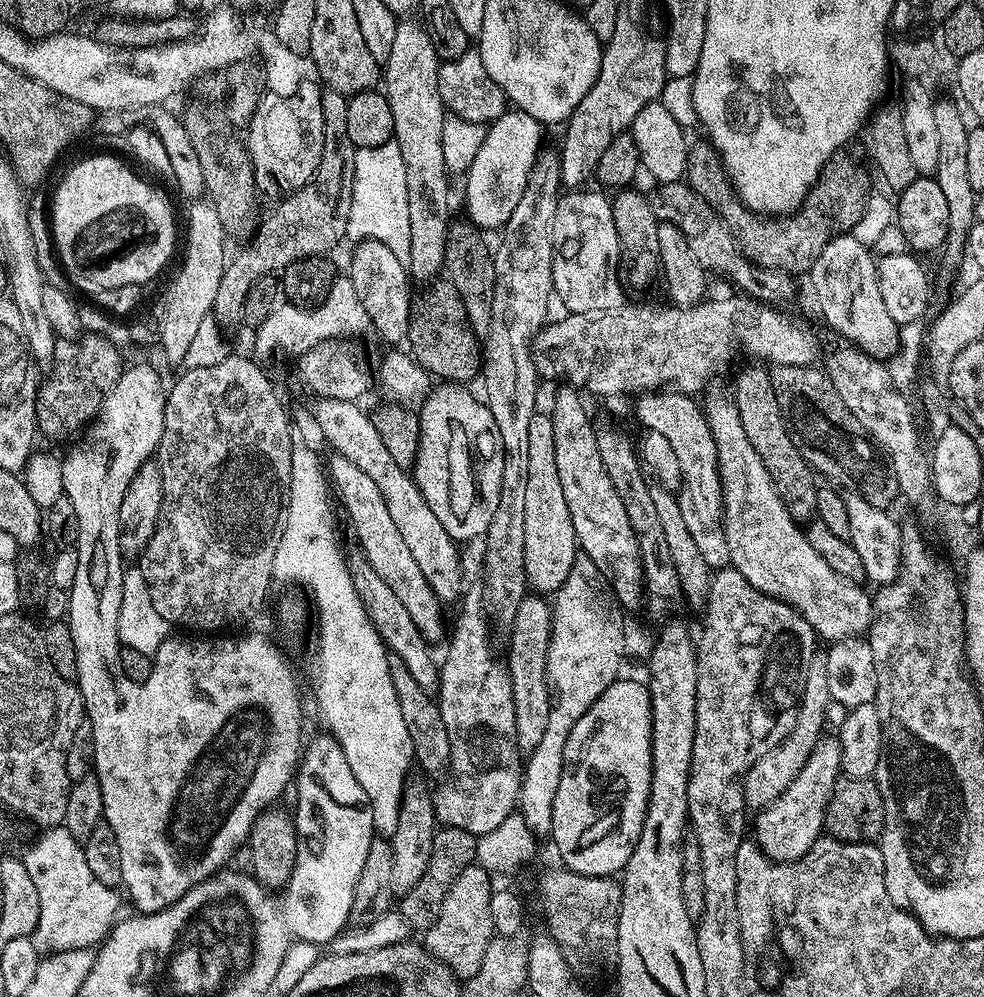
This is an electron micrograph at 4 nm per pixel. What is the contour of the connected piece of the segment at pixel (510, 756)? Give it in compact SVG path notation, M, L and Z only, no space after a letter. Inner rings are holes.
M479 587L467 589L460 606L456 629L451 629L447 641L448 653L438 668L438 703L446 734L450 734L450 768L456 777L435 793L434 803L441 825L461 828L479 838L501 829L506 818L517 811L522 753L516 746L514 694L508 669L503 659L496 660L488 641L490 621L483 591Z

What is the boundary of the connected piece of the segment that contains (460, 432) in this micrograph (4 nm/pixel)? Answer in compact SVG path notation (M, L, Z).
M451 382L441 388L418 412L420 441L414 479L426 506L434 510L452 540L479 541L488 533L502 494L502 434L498 434L494 414L479 395Z

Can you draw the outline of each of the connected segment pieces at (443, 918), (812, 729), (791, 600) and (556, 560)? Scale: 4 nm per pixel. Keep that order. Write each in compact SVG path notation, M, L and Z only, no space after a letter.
M473 862L454 878L454 886L446 890L446 899L442 901L442 910L438 910L438 918L434 926L423 933L422 943L435 960L441 960L450 966L452 975L461 981L478 974L478 966L482 966L482 958L486 954L486 946L492 941L492 919L490 918L490 898L494 891L493 877L490 873Z
M817 654L812 657L810 666L806 670L806 686L800 699L800 713L790 734L782 743L774 746L774 750L762 754L762 758L758 758L758 762L754 762L754 766L750 766L750 770L744 775L744 802L749 809L769 808L783 794L786 786L794 782L798 770L806 766L810 758L810 750L814 750L821 736L825 735L824 719L828 716L831 699L832 695L826 686L826 655Z
M709 383L703 389L702 407L704 417L710 428L710 434L714 438L714 446L716 447L716 461L718 462L718 470L720 471L720 498L722 501L722 523L724 526L724 541L728 547L728 559L731 567L738 570L738 574L742 574L742 578L746 578L746 582L750 582L750 586L754 586L758 590L762 590L762 594L778 598L782 602L789 604L794 610L798 610L798 614L802 614L802 618L806 618L806 622L810 622L810 626L816 632L817 637L821 641L835 642L837 640L845 640L851 636L860 638L867 633L872 627L872 596L869 593L864 593L859 583L847 580L840 574L836 574L830 568L829 563L818 554L817 550L811 546L808 541L805 529L801 527L797 521L793 520L792 516L786 510L786 506L782 502L782 498L778 498L778 490L774 490L774 482L770 482L770 474L766 474L766 466L762 466L762 458L758 458L758 453L754 450L754 446L750 446L750 438L746 438L746 430L742 430L742 422L738 418L738 406L736 405L736 397L731 391L728 392L720 384Z
M537 410L529 421L529 465L525 489L523 568L533 593L550 596L564 585L578 555L573 519L559 481L554 426L549 413Z

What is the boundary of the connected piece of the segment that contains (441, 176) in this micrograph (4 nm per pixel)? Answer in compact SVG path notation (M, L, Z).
M404 18L398 23L398 31L394 34L394 47L390 50L388 63L382 68L382 88L390 102L390 110L394 114L393 137L402 154L402 162L406 166L406 194L410 210L410 254L406 261L409 277L417 285L427 285L441 275L446 258L446 238L448 237L448 174L450 168L445 163L443 150L443 122L446 109L438 90L437 72L441 61L434 50L434 42L430 38L427 27L416 18Z

